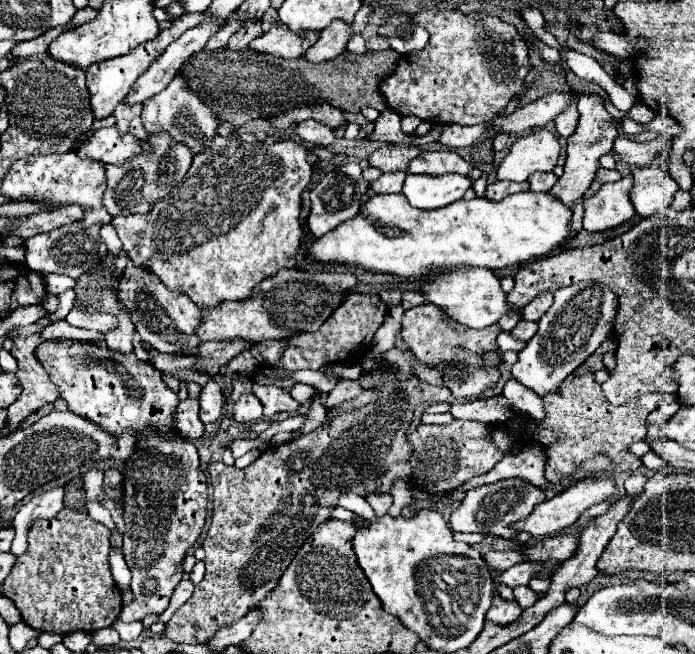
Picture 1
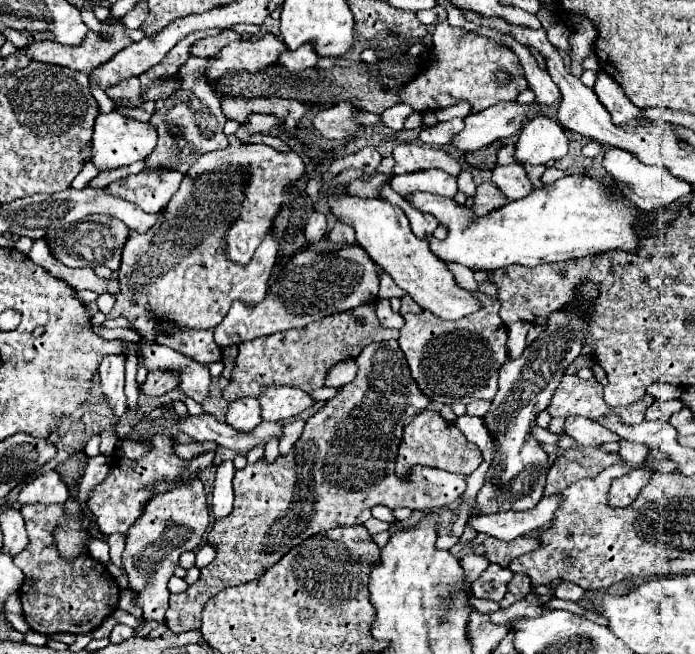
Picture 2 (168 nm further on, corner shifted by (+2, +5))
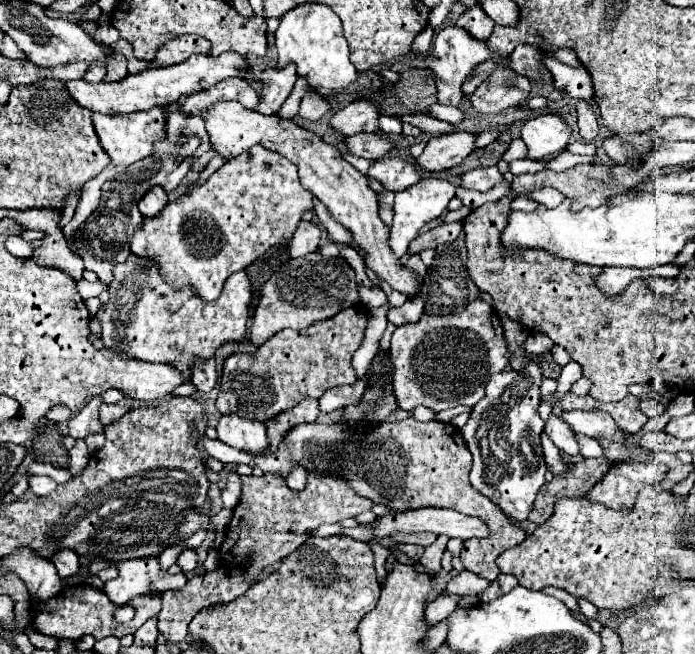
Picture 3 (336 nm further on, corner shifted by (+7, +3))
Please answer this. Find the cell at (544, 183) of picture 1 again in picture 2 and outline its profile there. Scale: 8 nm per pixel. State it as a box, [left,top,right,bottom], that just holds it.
[490,164,532,200]

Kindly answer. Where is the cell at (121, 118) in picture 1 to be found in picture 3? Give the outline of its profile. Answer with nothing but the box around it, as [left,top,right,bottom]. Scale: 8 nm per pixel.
[105,54,129,82]

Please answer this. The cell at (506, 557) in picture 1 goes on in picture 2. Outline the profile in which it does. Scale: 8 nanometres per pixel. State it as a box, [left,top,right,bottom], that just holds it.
[460,554,490,584]

